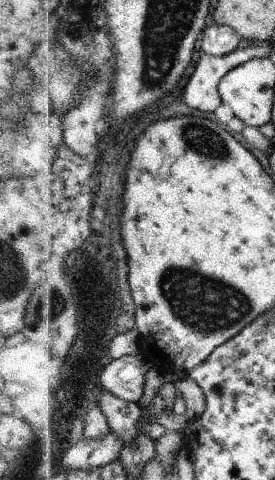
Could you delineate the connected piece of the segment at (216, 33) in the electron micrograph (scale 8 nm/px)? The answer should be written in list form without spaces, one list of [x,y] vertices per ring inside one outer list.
[[[218,22],[211,29],[207,29],[207,35],[203,41],[205,51],[215,57],[225,57],[244,44],[246,44],[244,38],[234,27],[221,25]]]

